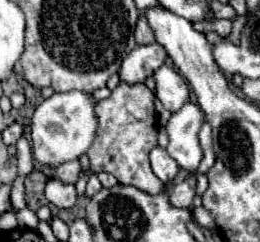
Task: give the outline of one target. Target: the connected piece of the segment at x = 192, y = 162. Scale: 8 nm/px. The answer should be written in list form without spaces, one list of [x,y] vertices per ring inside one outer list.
[[[186,103],[180,111],[176,111],[168,125],[168,153],[170,157],[180,165],[180,169],[188,173],[196,173],[200,159],[202,159],[202,149],[198,141],[198,131],[200,125],[204,123],[204,113],[200,111],[198,105]]]

